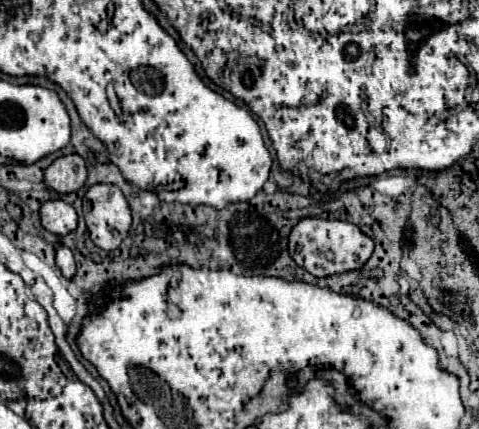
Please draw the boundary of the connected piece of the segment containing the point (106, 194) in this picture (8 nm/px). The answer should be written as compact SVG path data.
M95 184L83 196L83 216L93 244L115 250L131 228L131 210L115 184Z

